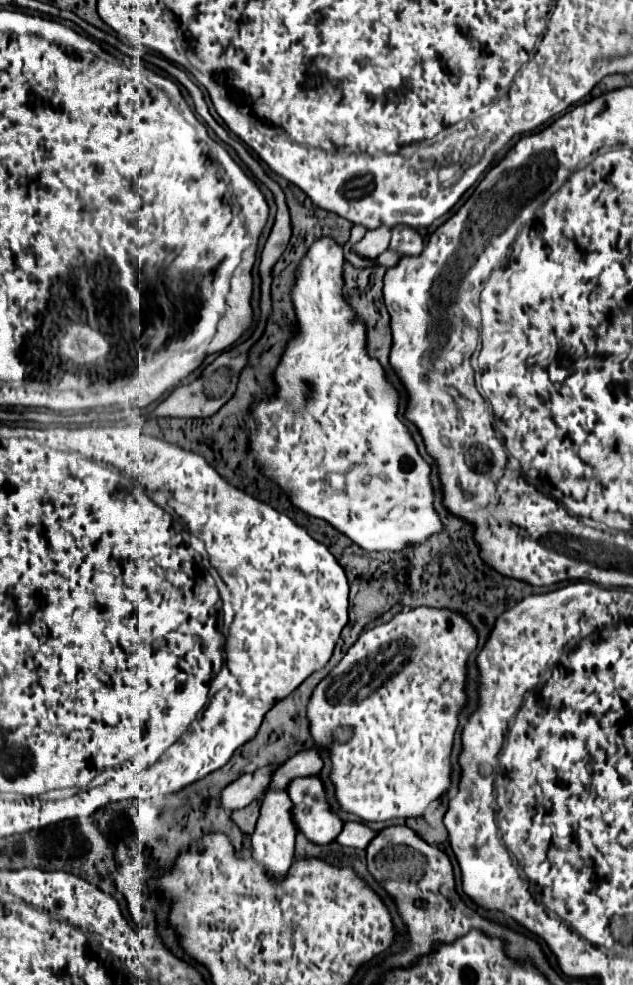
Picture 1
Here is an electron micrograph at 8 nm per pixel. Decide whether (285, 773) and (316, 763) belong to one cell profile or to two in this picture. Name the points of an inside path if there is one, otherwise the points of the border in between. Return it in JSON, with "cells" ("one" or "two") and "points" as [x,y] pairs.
{"cells":"one","points":[[300,762]]}

